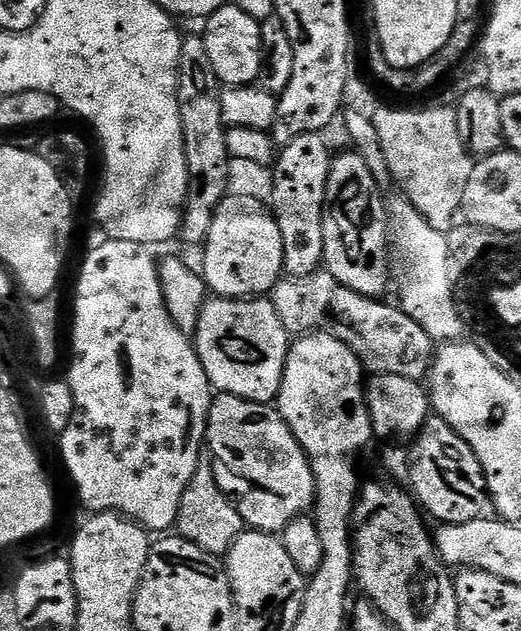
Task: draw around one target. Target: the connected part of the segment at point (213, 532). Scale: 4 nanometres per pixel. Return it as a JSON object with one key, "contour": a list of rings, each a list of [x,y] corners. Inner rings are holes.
{"contour":[[[203,460],[195,469],[195,474],[189,480],[179,501],[179,511],[173,526],[178,537],[197,544],[197,548],[201,548],[206,554],[223,556],[243,533],[245,523],[239,514],[239,509],[229,497],[228,491],[224,487],[223,490],[219,487],[219,482],[215,479],[210,464],[212,465],[210,461]]]}

